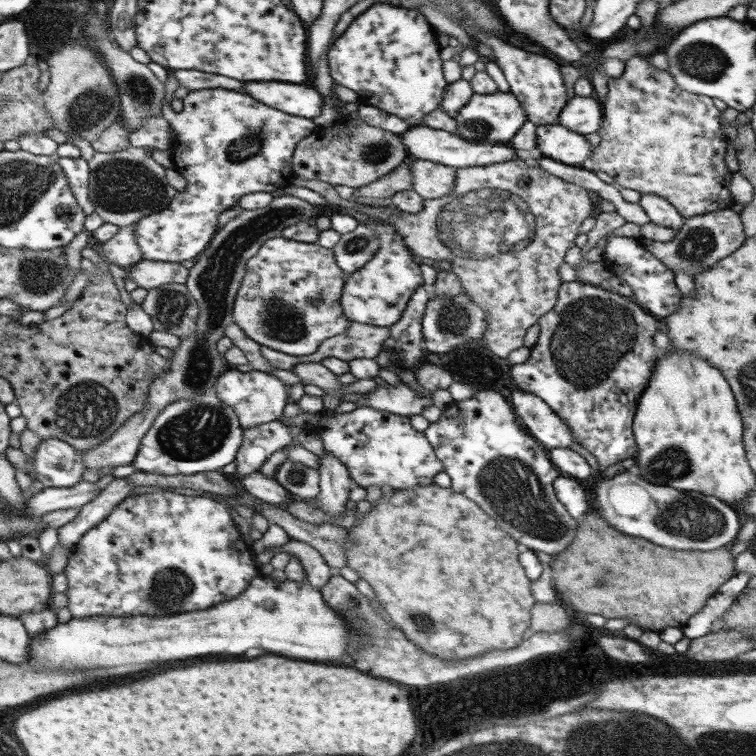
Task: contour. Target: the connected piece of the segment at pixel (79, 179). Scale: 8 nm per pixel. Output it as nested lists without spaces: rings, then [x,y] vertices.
[[[57,157],[57,164],[66,176],[71,194],[76,198],[75,203],[79,205],[83,214],[94,212],[88,197],[88,162],[81,159]]]

